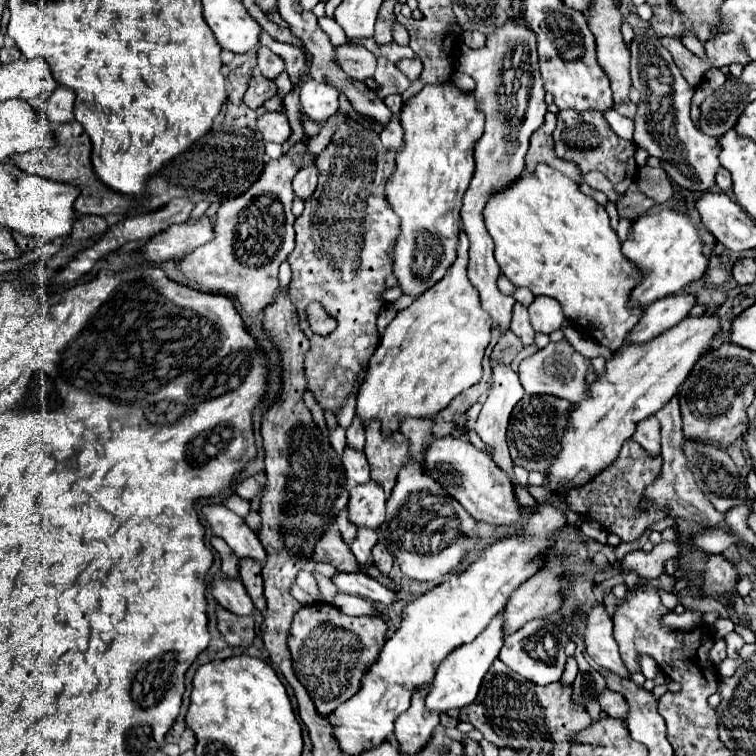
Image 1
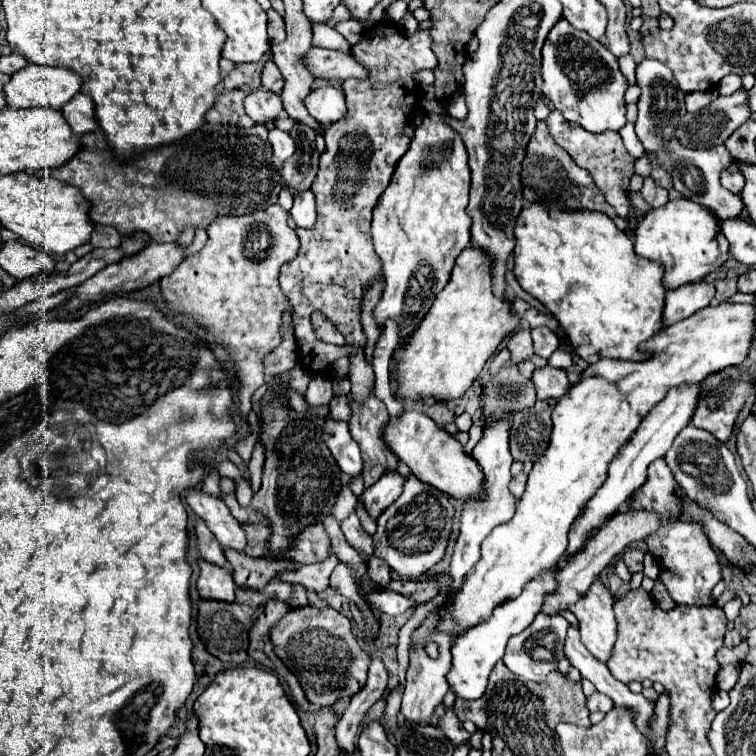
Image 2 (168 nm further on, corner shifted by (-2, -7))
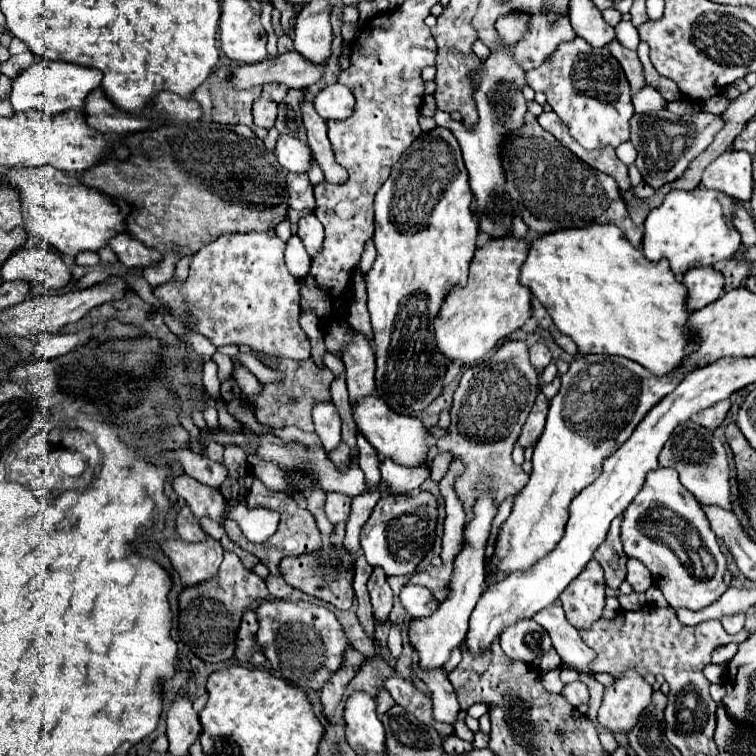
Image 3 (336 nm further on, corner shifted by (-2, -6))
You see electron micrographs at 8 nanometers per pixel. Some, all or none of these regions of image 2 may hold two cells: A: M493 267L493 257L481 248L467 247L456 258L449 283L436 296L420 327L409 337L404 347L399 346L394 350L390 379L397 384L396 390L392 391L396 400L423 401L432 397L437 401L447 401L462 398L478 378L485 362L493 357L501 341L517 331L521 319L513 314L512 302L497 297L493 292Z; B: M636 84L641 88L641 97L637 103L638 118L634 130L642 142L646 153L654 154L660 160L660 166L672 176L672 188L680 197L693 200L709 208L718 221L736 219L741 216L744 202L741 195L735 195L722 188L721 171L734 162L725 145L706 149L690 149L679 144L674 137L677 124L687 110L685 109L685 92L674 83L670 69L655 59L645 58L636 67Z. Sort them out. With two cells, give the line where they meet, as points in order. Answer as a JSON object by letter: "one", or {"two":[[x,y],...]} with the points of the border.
{"A":"one","B":"one"}

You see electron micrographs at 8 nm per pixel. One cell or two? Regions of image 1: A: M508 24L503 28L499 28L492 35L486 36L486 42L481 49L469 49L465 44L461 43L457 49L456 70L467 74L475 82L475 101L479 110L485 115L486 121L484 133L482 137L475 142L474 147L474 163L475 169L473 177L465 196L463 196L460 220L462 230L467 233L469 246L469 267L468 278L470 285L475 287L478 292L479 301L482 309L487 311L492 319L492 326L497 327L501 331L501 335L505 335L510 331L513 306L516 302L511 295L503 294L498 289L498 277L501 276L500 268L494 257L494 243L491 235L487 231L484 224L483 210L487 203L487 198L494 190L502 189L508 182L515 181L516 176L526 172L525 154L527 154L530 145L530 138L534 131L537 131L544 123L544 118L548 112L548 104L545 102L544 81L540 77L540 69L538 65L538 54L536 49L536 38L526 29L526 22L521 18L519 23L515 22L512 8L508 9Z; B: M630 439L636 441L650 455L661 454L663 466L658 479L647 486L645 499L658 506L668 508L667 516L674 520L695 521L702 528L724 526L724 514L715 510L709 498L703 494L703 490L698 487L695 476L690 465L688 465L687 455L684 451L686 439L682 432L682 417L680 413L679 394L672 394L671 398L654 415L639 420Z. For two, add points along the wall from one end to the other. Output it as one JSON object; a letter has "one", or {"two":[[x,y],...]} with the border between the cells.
{"A":"one","B":{"two":[[654,415],[659,424],[661,437],[660,453]]}}

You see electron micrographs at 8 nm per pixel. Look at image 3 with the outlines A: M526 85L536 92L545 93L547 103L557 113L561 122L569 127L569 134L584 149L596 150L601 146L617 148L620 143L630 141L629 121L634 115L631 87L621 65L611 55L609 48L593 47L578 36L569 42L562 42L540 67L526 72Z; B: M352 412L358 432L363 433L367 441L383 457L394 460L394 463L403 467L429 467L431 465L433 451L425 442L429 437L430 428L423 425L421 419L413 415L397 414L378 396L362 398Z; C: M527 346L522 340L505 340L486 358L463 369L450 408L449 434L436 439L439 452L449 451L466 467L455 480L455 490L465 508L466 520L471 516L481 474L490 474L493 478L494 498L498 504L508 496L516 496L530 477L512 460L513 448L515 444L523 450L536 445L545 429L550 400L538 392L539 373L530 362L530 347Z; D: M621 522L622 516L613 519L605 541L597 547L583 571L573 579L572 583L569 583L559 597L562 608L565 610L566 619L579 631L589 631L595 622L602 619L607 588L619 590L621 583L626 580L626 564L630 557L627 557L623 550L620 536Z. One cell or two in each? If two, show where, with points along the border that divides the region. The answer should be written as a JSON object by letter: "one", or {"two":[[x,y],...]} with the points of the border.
{"A":"one","B":"one","C":{"two":[[538,392],[516,438],[516,443]]},"D":{"two":[[592,557],[602,569],[607,587]]}}

